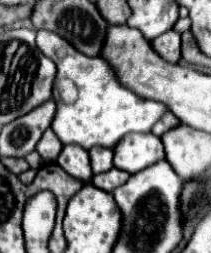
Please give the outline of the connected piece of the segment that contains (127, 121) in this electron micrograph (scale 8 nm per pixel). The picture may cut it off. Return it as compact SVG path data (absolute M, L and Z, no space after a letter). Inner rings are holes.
M39 30L36 34L36 44L45 56L49 56L57 64L57 80L69 78L71 82L75 82L79 90L79 98L73 104L63 104L61 98L55 98L57 114L53 120L53 132L59 136L63 144L77 144L85 150L93 146L115 148L125 134L151 132L155 122L159 122L163 114L169 112L161 102L145 100L137 96L133 90L125 88L105 58L83 56L59 34Z

